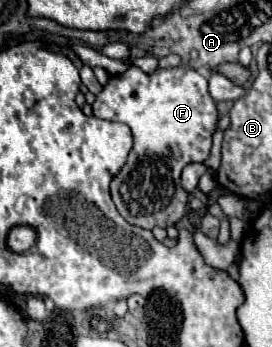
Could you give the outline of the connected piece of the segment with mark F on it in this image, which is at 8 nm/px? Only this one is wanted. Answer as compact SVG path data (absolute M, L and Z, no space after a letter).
M133 65L125 73L113 75L109 79L109 83L103 87L103 91L97 95L93 103L93 115L107 121L127 123L133 133L135 143L127 157L127 163L111 181L111 197L121 217L127 223L143 229L153 229L155 225L175 225L185 215L189 201L189 193L181 187L181 171L189 163L207 161L211 153L213 133L217 131L219 111L213 97L209 95L207 79L187 65L179 65L173 69L159 67L155 73L143 73L139 67Z

